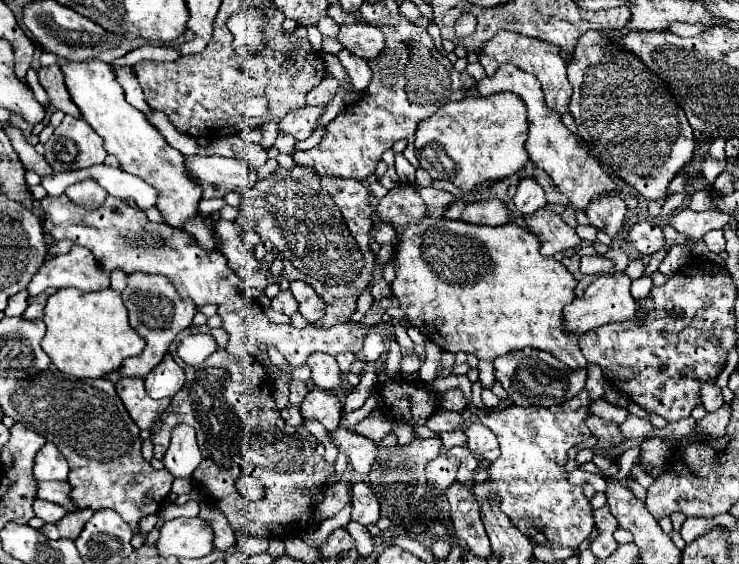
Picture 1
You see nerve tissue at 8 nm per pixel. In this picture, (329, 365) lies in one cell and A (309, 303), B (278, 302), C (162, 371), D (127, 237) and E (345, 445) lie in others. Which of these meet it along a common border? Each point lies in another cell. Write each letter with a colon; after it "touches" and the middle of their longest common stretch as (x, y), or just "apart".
A: apart
B: apart
C: apart
D: touches (319, 352)
E: apart

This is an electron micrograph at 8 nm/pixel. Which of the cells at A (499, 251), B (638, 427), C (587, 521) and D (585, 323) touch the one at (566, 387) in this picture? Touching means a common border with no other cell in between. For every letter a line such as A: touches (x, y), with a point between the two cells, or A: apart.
A: touches (541, 350)
B: apart
C: touches (548, 406)
D: apart

